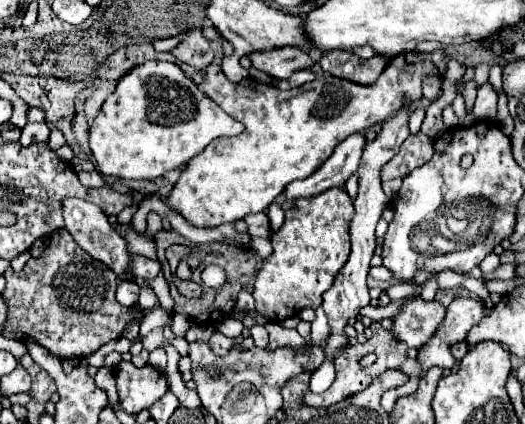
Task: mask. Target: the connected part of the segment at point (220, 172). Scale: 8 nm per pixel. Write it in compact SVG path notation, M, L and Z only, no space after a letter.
M436 49L432 53L402 53L396 55L384 69L384 73L378 77L372 85L360 85L348 79L326 75L322 79L314 79L298 89L280 91L274 85L258 83L252 77L242 79L240 83L232 83L222 73L220 65L208 65L206 69L206 81L200 85L200 89L214 99L230 117L244 123L244 131L236 137L220 137L212 141L188 167L182 171L178 183L174 185L168 205L182 213L192 225L196 227L218 227L222 223L232 223L248 213L264 211L282 191L284 187L294 179L306 179L312 175L334 151L334 147L344 141L352 133L364 133L366 129L384 123L392 115L396 115L400 109L414 107L424 95L422 95L422 79L430 75L446 75L446 61L448 53L444 49Z

